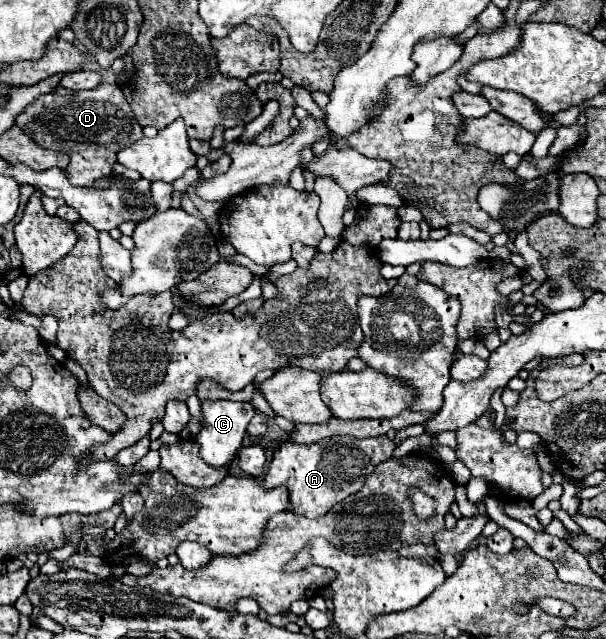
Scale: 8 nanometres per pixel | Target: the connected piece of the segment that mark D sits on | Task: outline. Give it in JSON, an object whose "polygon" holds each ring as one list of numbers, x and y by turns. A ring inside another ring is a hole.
{"polygon":[[102,82,92,90,80,90,68,96,60,96,56,92,44,94,18,114,16,124,24,128,24,132,28,132,40,146,60,150,70,156,66,174,72,184,92,184,92,180,108,176,118,150,144,136,142,126,134,120,130,104,114,82]]}

